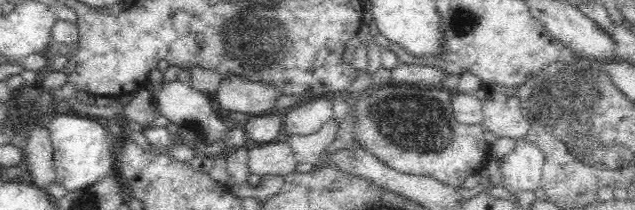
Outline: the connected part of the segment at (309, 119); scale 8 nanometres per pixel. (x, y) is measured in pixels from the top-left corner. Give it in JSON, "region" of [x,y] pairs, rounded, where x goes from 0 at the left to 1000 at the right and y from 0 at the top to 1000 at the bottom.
{"region":[[[493,462],[480,471],[476,495],[446,562],[446,595],[457,648],[496,643],[504,605],[524,552],[524,490],[517,471]]]}

